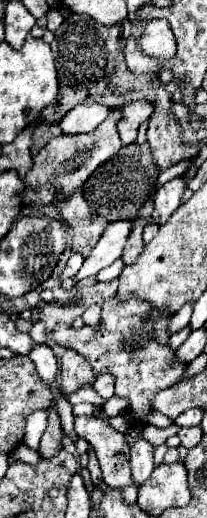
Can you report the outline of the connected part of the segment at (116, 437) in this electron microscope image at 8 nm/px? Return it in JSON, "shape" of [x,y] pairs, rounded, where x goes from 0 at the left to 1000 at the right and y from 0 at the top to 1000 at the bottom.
{"shape":[[[377,803],[357,826],[377,842],[454,865],[502,915],[502,934],[531,942],[628,938],[628,876],[599,838],[560,834],[512,807],[473,803]]]}

